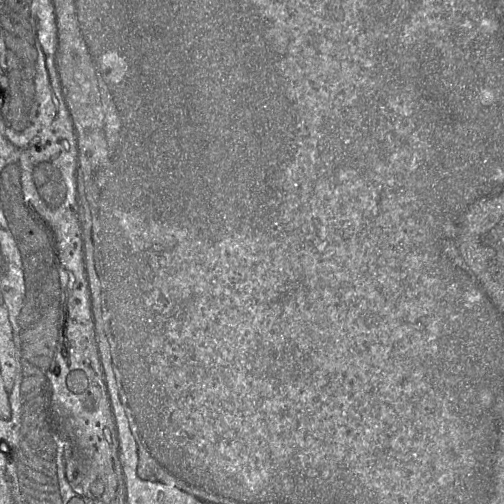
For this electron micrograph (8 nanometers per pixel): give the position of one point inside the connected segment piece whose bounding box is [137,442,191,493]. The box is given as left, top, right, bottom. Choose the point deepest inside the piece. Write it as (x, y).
(149, 469)

